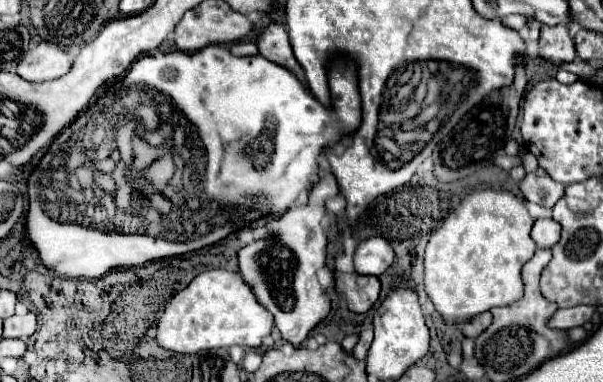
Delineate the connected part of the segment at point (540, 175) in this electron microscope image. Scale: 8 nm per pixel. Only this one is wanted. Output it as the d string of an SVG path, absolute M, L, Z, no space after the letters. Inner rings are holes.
M543 170L527 174L525 180L519 184L519 188L527 202L543 204L547 208L551 208L565 192L565 184L551 180L551 176Z

